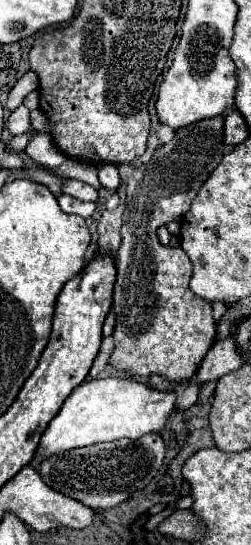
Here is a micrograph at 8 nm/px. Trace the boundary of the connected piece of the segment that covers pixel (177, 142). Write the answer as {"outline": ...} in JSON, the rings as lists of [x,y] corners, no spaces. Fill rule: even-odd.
{"outline":[[[223,116],[205,118],[191,126],[185,126],[175,132],[175,138],[155,150],[149,164],[141,166],[139,170],[131,170],[129,164],[119,168],[121,178],[127,182],[127,206],[123,214],[123,240],[117,252],[117,282],[113,290],[113,312],[115,312],[115,350],[109,358],[109,366],[121,370],[133,378],[145,378],[153,372],[161,374],[165,380],[181,384],[195,376],[201,360],[209,352],[215,342],[217,328],[211,314],[211,304],[193,294],[189,288],[191,278],[191,260],[185,256],[181,248],[163,246],[157,238],[157,228],[181,220],[189,210],[193,198],[201,190],[201,184],[209,178],[209,174],[217,168],[223,158],[225,150],[225,136],[223,136]]]}

